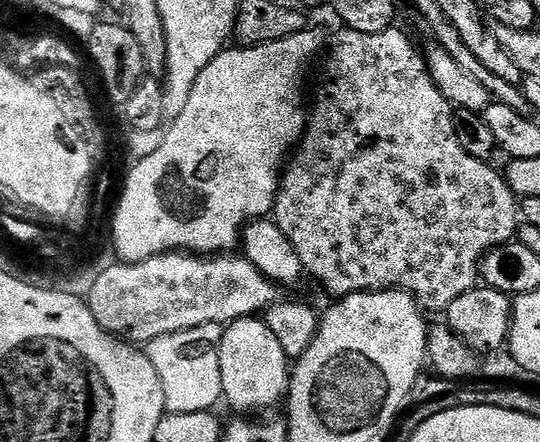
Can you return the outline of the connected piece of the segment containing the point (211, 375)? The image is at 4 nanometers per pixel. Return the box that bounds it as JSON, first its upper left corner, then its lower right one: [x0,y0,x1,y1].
[146,324,224,414]

